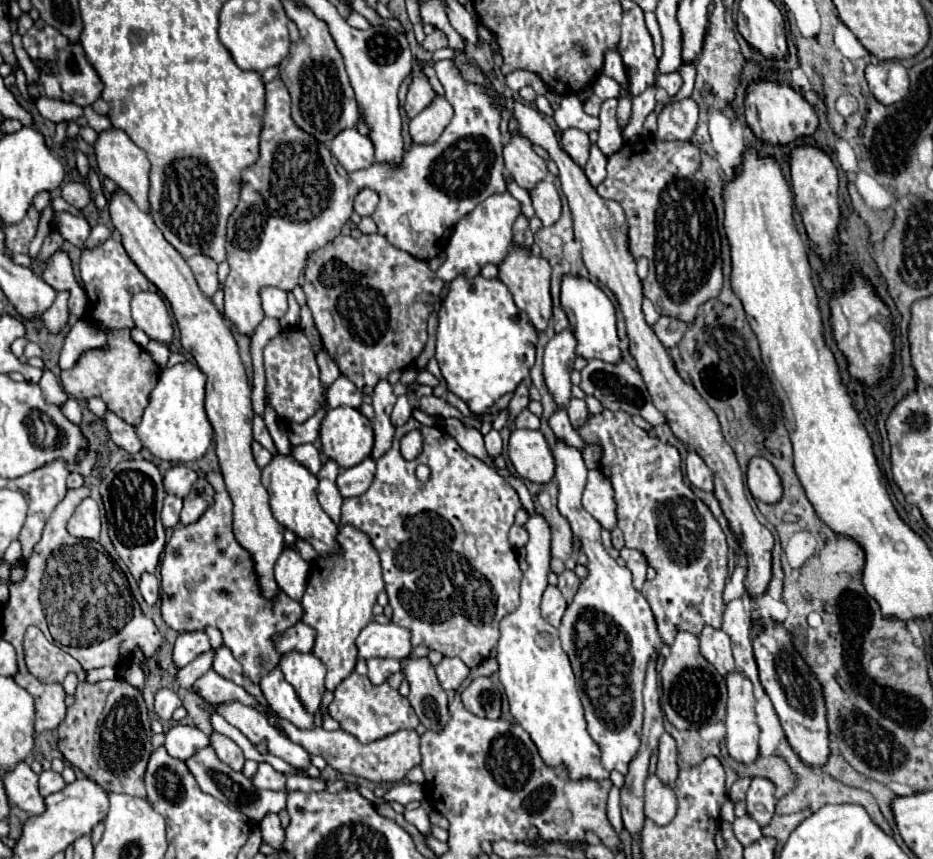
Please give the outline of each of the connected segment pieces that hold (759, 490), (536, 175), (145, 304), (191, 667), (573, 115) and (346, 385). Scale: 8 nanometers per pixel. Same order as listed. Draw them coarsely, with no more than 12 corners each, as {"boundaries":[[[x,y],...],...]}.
{"boundaries":[[[760,456],[748,462],[746,484],[760,502],[778,502],[782,484]],[[518,132],[504,146],[504,162],[528,192],[548,176],[546,162]],[[152,292],[132,298],[132,320],[148,338],[172,342],[172,318]],[[208,650],[178,672],[178,684],[192,688],[212,668],[214,652]],[[564,96],[554,120],[560,130],[596,130],[598,118],[578,96]],[[346,376],[328,388],[328,408],[360,408],[362,394]]]}

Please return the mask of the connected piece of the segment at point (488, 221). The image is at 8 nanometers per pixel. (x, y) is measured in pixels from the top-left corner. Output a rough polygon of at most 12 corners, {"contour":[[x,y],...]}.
{"contour":[[492,194],[454,226],[436,276],[500,264],[520,202]]}

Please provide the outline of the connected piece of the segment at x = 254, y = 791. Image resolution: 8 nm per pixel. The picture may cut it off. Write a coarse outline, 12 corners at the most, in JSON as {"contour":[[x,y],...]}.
{"contour":[[212,746],[186,760],[202,792],[260,822],[286,790],[258,790]]}

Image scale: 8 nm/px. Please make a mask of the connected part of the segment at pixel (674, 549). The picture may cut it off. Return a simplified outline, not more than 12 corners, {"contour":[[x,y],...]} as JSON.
{"contour":[[626,412],[578,428],[602,446],[640,592],[662,642],[720,628],[726,534],[678,450]]}

